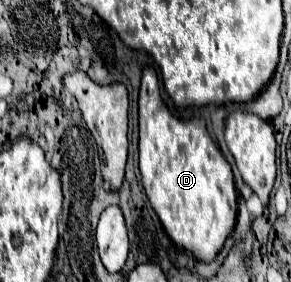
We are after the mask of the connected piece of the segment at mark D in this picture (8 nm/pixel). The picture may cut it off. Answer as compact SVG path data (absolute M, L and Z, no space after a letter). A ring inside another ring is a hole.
M151 66L143 69L139 89L139 173L147 199L171 241L197 261L213 261L235 227L237 189L233 173L201 119L175 119L167 109Z

